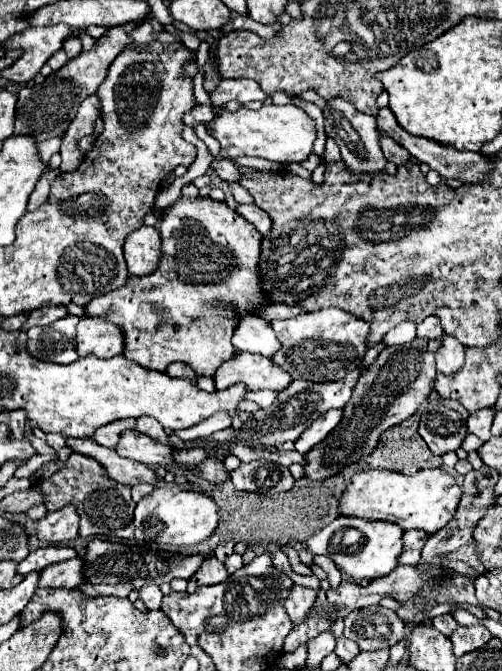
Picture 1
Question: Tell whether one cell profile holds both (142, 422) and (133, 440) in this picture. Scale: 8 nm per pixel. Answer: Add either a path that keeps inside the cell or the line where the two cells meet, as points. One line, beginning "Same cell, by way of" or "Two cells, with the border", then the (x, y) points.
Two cells, with the border (135, 428), (142, 434), (148, 435), (150, 438), (155, 439), (155, 441), (158, 441), (159, 443), (162, 443), (166, 446), (168, 445)

